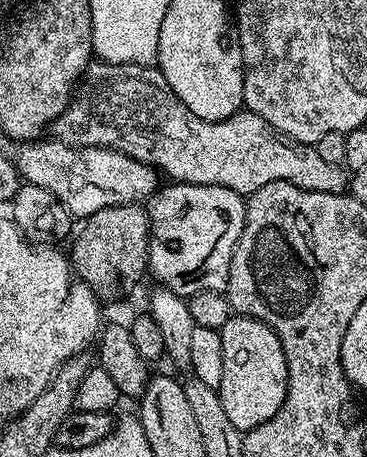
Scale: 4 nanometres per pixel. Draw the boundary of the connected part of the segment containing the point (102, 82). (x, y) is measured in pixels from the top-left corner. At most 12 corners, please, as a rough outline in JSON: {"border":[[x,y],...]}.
{"border":[[89,64],[50,126],[182,184],[342,192],[311,144],[190,114],[159,67]]}

